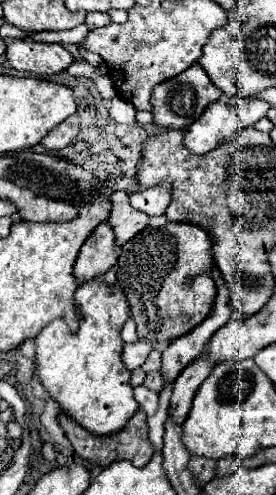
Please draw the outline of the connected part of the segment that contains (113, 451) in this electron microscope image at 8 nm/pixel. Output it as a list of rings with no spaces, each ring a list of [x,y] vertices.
[[[138,410],[130,418],[130,422],[126,424],[126,428],[120,430],[120,432],[116,432],[116,434],[112,434],[112,436],[94,436],[94,434],[90,434],[88,430],[84,430],[82,426],[78,426],[74,420],[70,420],[64,414],[58,414],[58,420],[60,420],[60,424],[62,424],[64,432],[66,432],[66,438],[70,440],[74,452],[80,458],[84,458],[84,460],[88,460],[92,464],[98,464],[102,468],[106,468],[108,464],[112,464],[116,460],[128,460],[134,466],[142,468],[142,466],[146,466],[150,462],[150,458],[154,454],[152,444],[148,442],[148,426],[146,426],[146,414],[144,414],[144,410]]]

